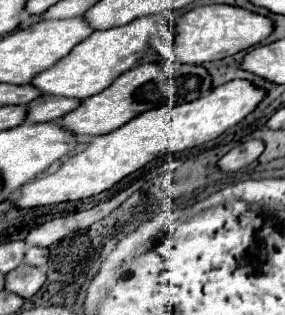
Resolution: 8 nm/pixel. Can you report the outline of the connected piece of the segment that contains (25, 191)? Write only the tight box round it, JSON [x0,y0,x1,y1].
[16,80,268,208]

